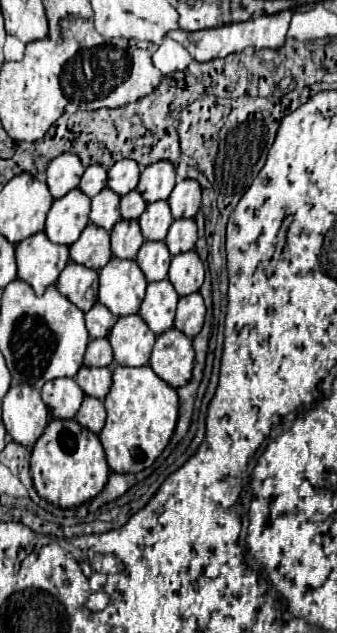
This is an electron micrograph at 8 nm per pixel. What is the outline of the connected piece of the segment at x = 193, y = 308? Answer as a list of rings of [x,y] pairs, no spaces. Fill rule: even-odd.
[[[192,293],[192,295],[184,295],[178,301],[178,309],[176,309],[176,319],[174,319],[174,327],[178,327],[186,337],[194,337],[200,333],[202,323],[204,323],[204,299],[200,293]]]

